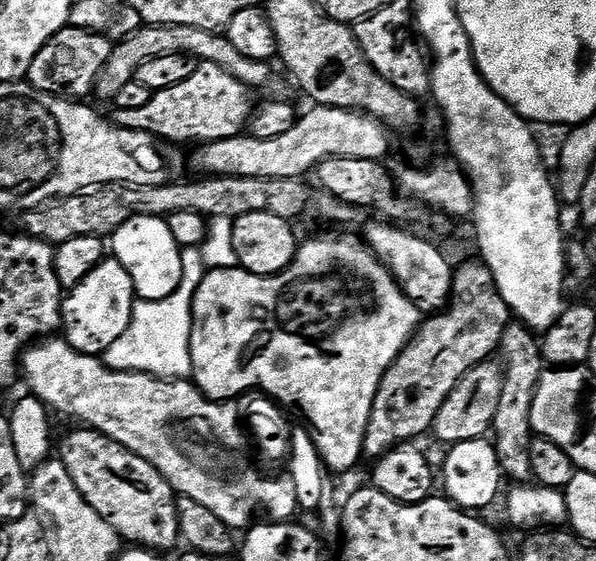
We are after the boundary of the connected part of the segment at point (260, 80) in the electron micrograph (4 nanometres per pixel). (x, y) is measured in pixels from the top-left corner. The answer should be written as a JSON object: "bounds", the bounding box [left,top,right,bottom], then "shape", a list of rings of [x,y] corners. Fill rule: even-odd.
{"bounds":[96,25,273,100],"shape":[[[142,25],[134,35],[128,35],[126,39],[120,40],[114,46],[107,65],[97,78],[96,98],[116,100],[117,94],[123,90],[123,85],[136,80],[137,70],[139,65],[143,65],[143,61],[151,61],[155,57],[171,57],[172,55],[187,55],[202,63],[219,65],[224,71],[231,73],[251,89],[269,87],[273,83],[273,71],[269,68],[270,64],[259,60],[249,60],[229,43],[224,34],[195,29],[187,25],[167,25],[166,27]]]}

